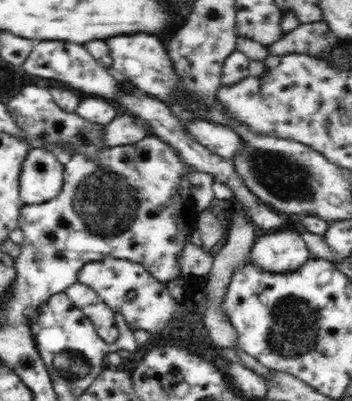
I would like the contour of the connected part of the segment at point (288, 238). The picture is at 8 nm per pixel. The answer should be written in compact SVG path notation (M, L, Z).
M294 228L278 234L258 236L252 245L248 262L268 272L288 272L300 268L312 257L301 234Z

